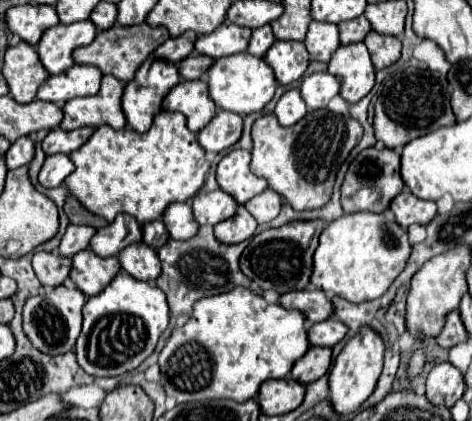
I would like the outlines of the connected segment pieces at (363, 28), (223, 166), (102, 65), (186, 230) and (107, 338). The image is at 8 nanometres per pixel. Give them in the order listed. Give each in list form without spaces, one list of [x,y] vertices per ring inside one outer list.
[[[359,16],[357,20],[339,24],[339,32],[341,32],[341,44],[355,44],[365,40],[365,36],[371,32],[371,24],[365,16]]]
[[[231,150],[217,166],[217,182],[221,190],[231,194],[239,204],[245,204],[267,188],[267,182],[263,178],[251,174],[249,162],[251,152]]]
[[[147,22],[143,24],[137,24],[137,26],[119,26],[115,24],[113,28],[109,30],[101,30],[97,34],[97,38],[89,44],[89,46],[83,46],[83,48],[77,48],[73,52],[75,56],[75,62],[77,64],[89,64],[89,66],[97,66],[103,74],[111,74],[115,78],[119,78],[121,82],[129,82],[133,80],[137,68],[147,60],[147,56],[157,48],[161,46],[165,40],[169,38],[169,32],[167,28],[163,26],[149,26]]]
[[[187,202],[185,204],[171,204],[165,210],[163,224],[167,226],[171,238],[175,238],[175,240],[189,240],[199,230],[199,224],[195,222],[193,212],[191,212],[191,204],[187,204]]]
[[[119,272],[109,288],[105,288],[99,296],[87,300],[83,308],[83,330],[75,344],[75,354],[79,366],[91,376],[121,376],[129,370],[135,370],[147,356],[153,354],[159,336],[169,324],[169,306],[165,294],[149,282],[139,282],[127,272]]]

